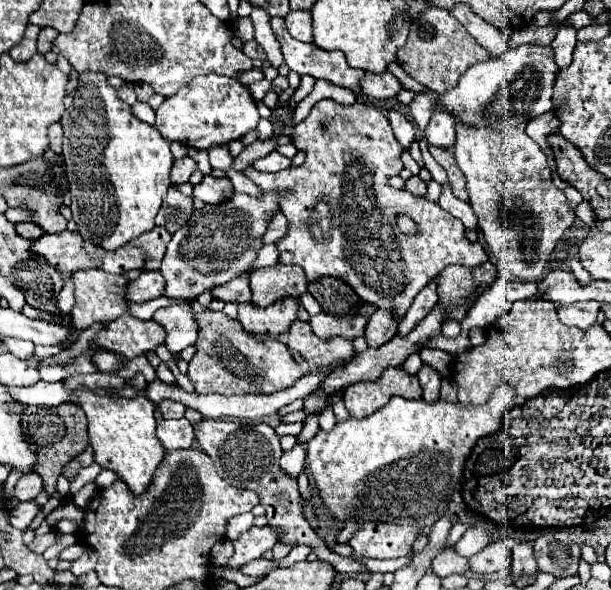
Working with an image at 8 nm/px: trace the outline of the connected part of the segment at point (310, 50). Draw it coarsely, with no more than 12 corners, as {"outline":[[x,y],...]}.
{"outline":[[284,19],[270,25],[284,61],[298,75],[312,75],[360,93],[366,71],[350,67],[340,51],[296,41]]}

